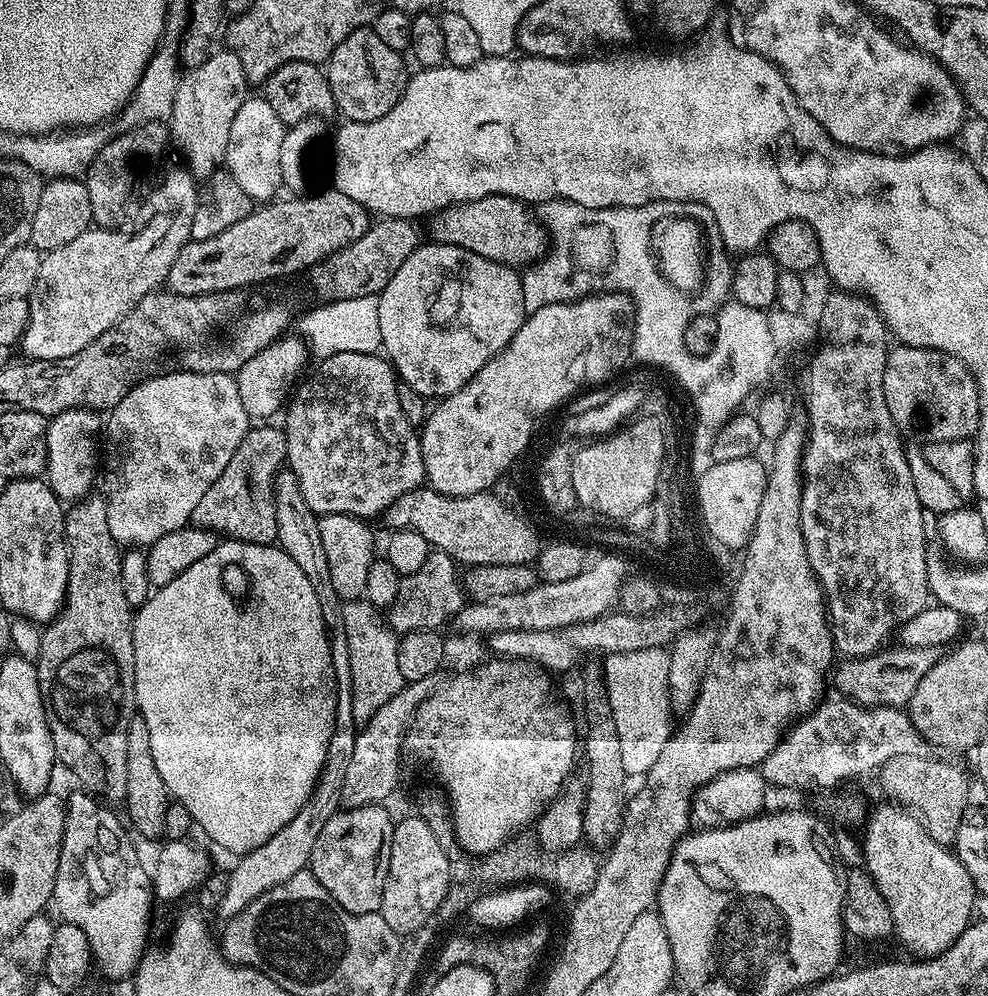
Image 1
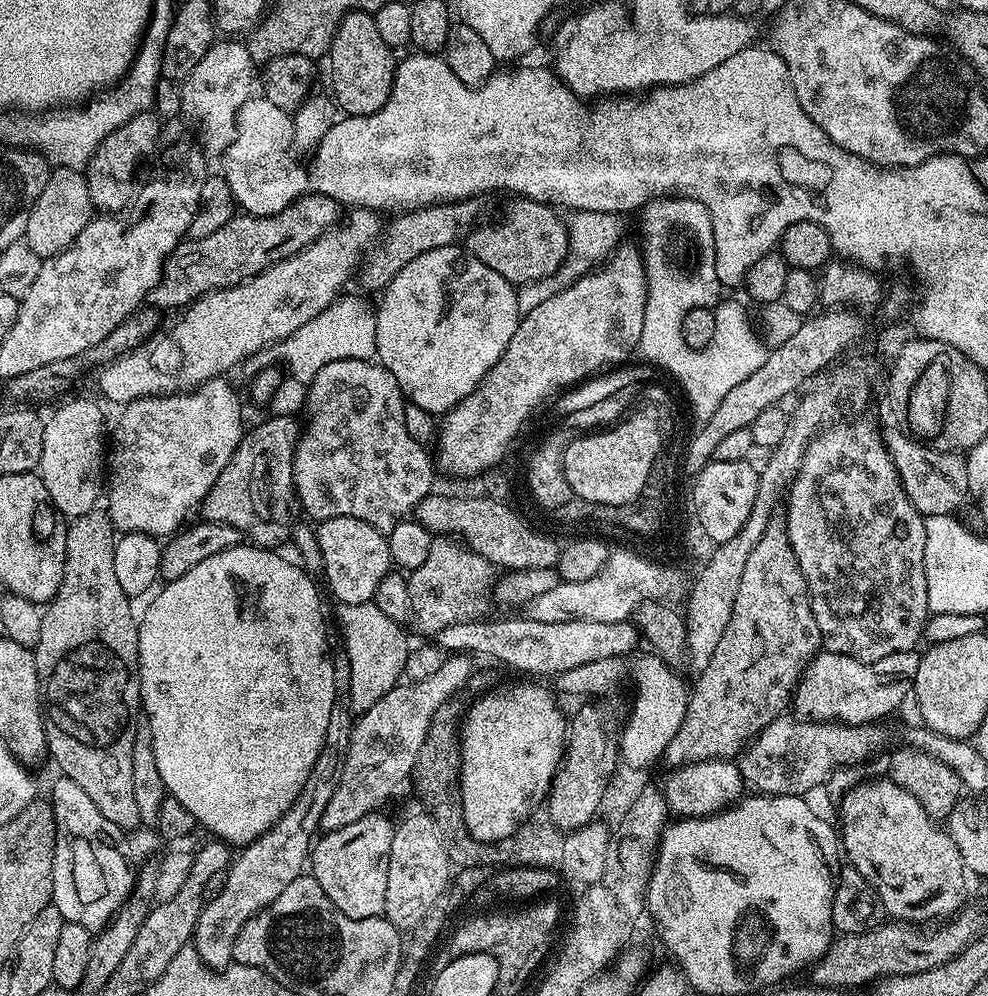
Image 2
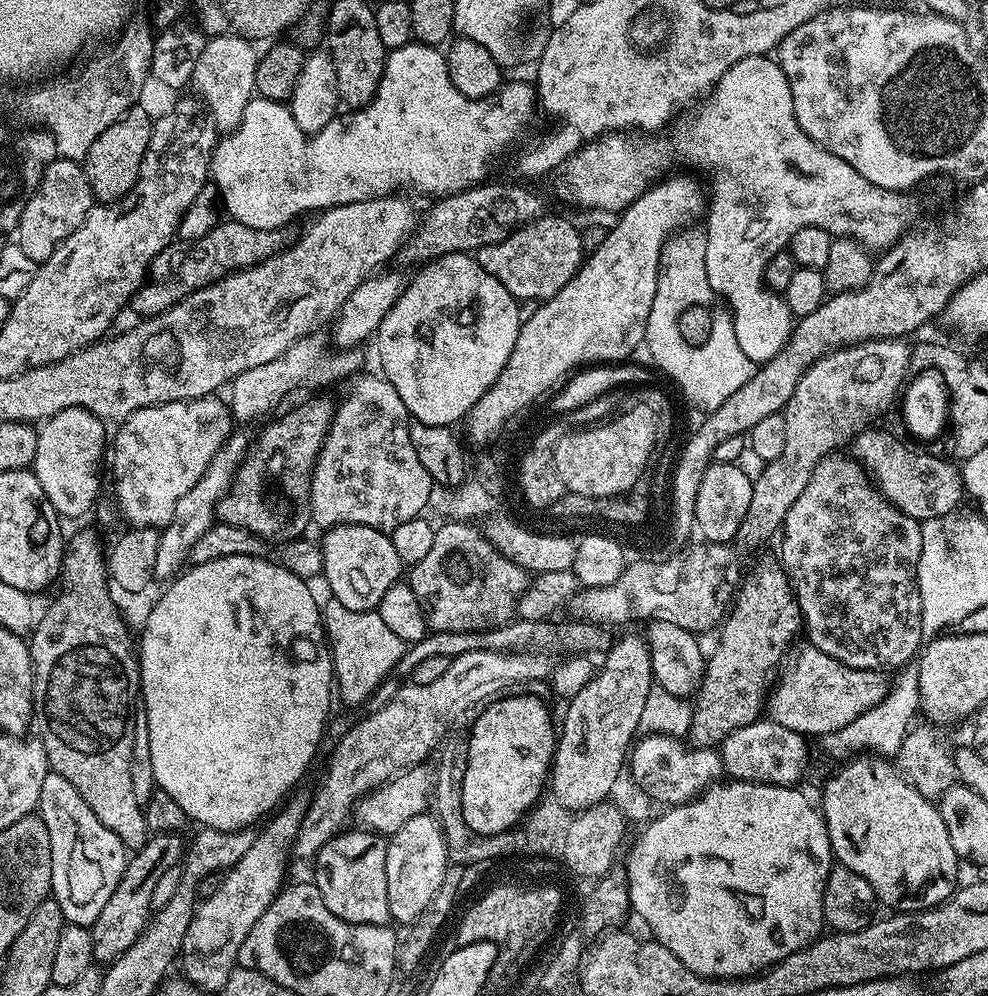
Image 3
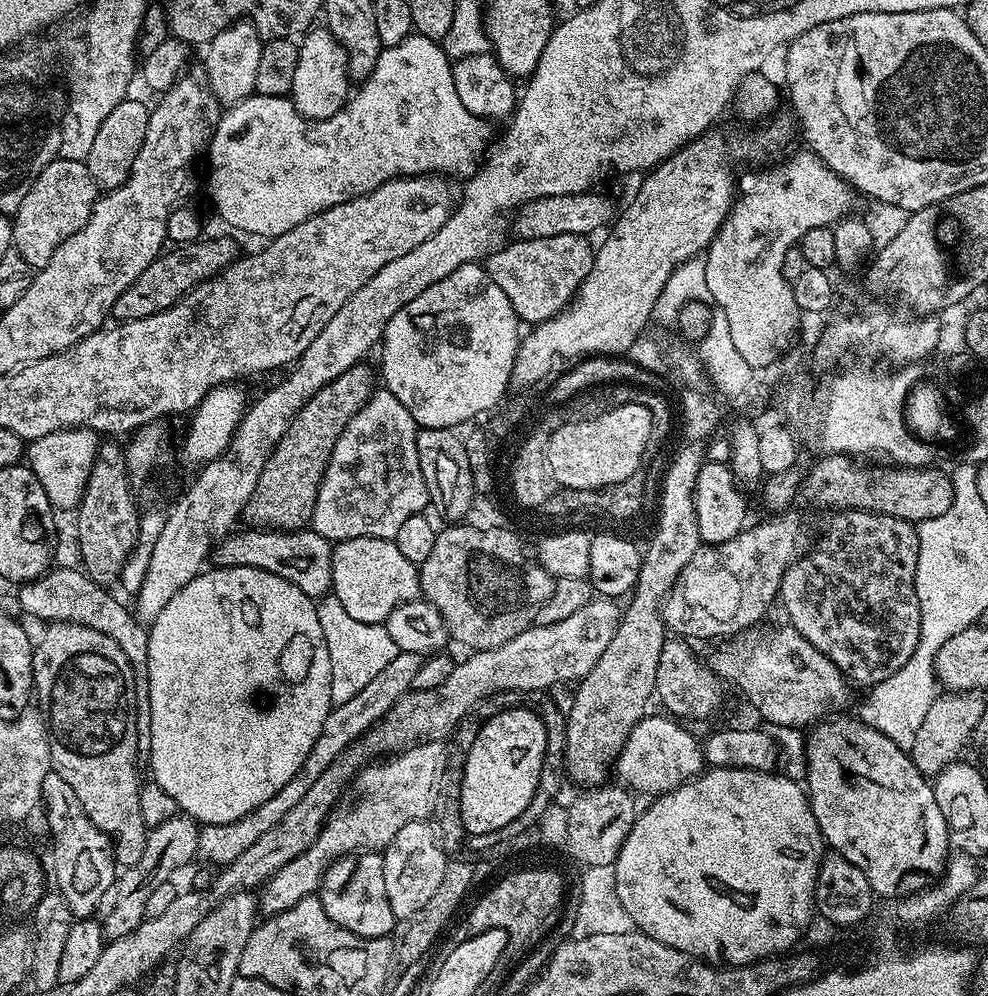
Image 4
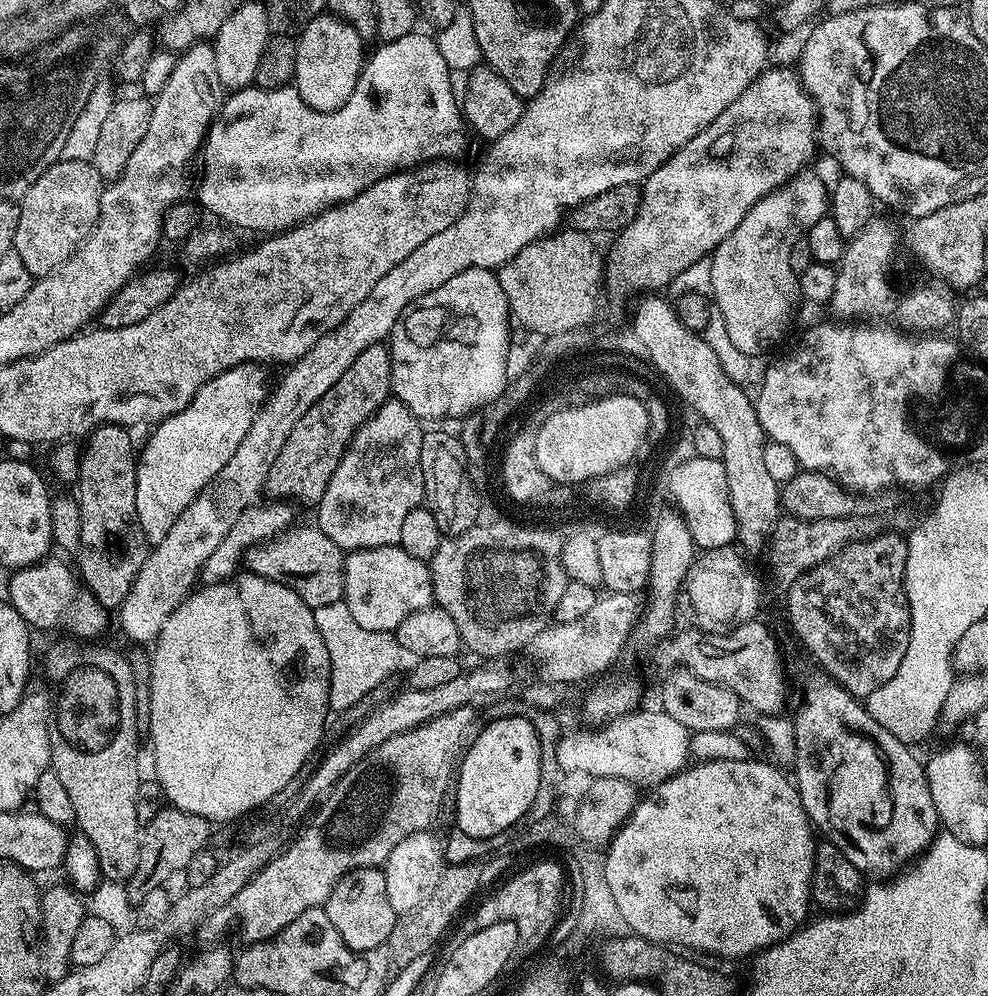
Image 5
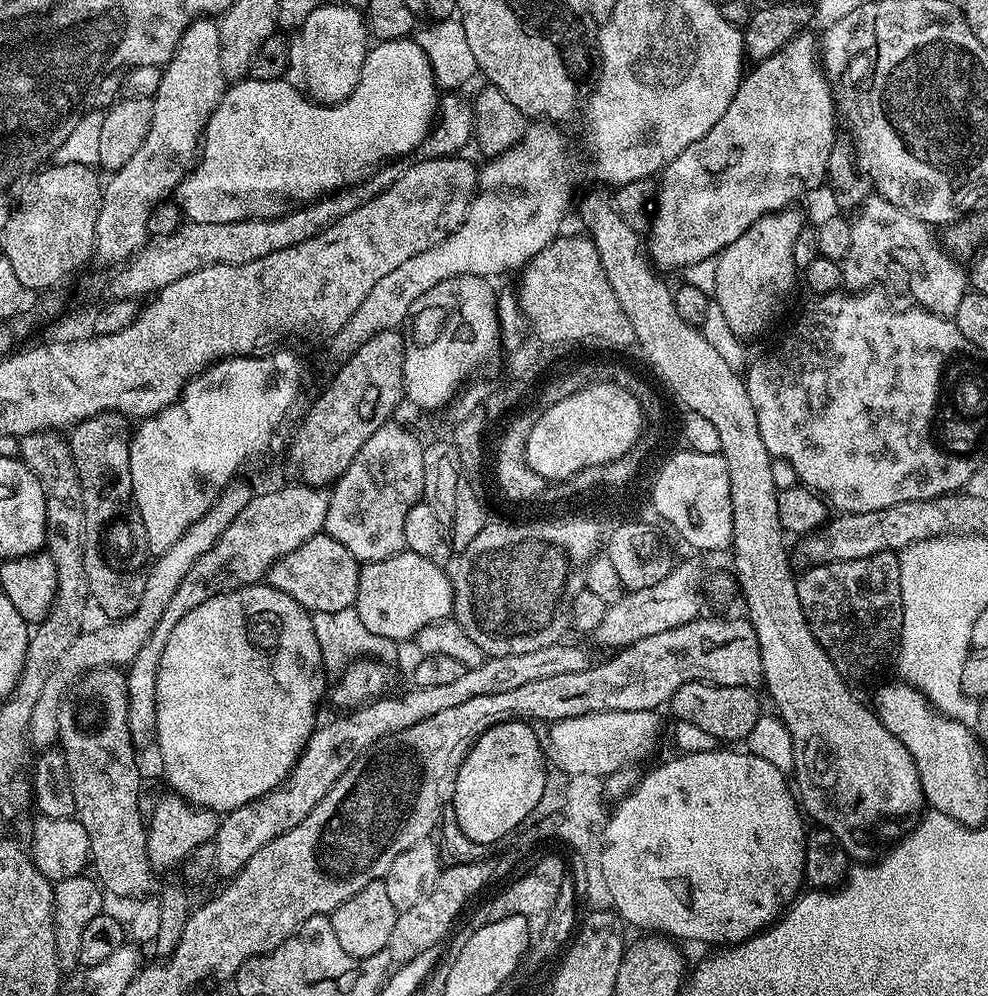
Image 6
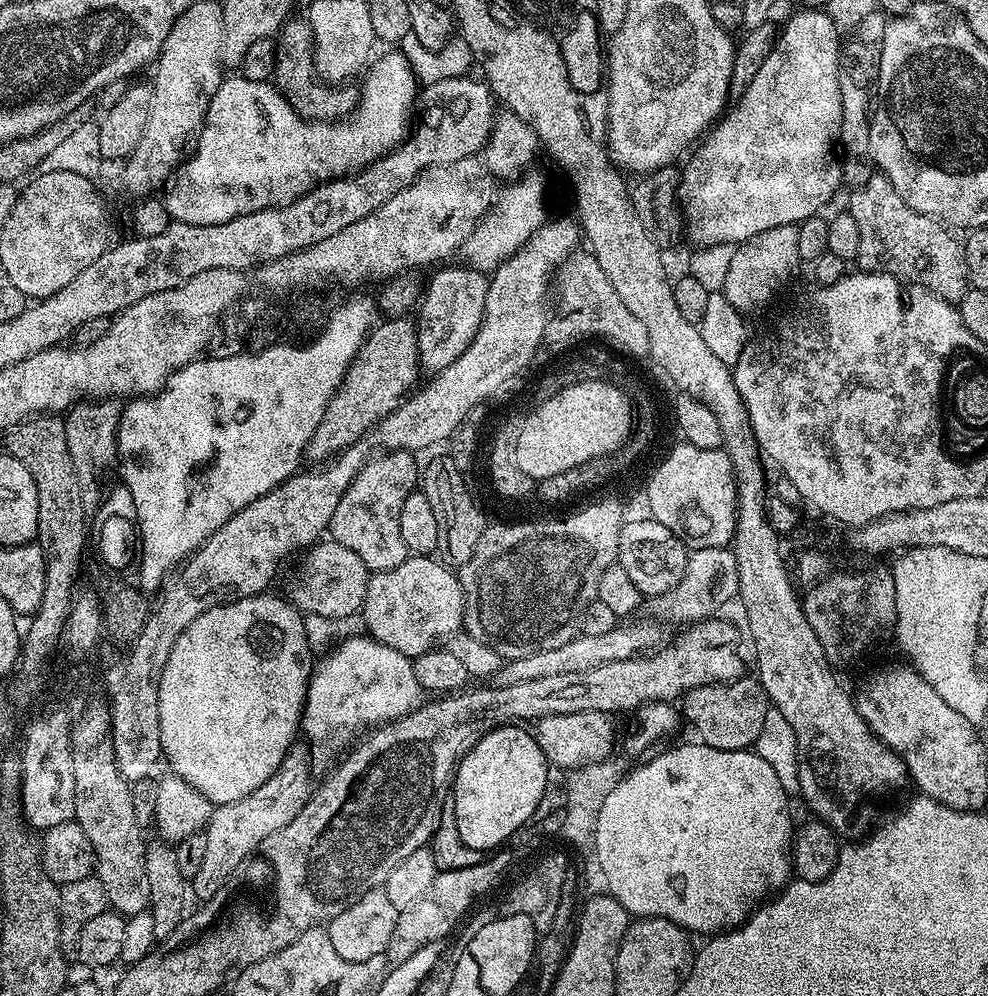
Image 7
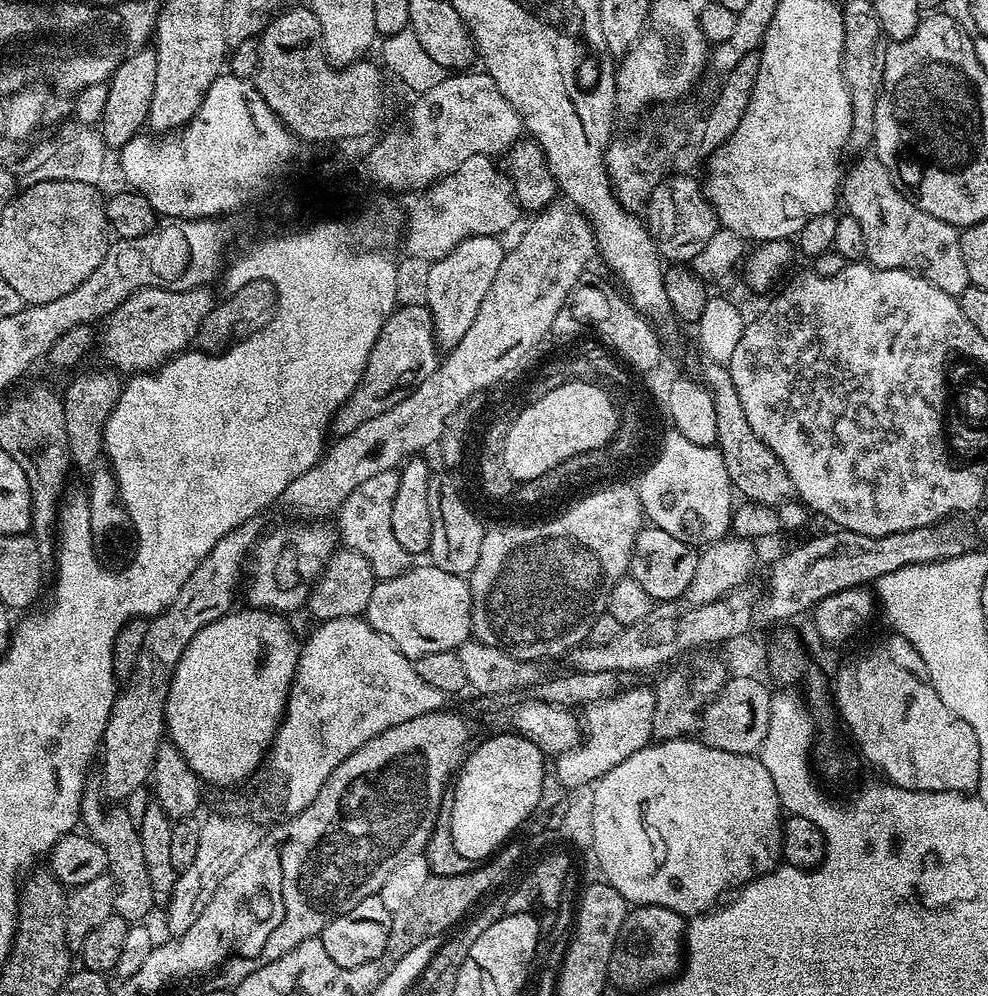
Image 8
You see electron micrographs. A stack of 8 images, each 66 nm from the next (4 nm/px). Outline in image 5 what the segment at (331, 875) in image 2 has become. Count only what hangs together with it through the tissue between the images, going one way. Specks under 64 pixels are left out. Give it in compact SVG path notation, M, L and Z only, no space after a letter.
M357 868L355 872L343 876L322 907L334 930L338 930L342 942L346 942L346 946L355 952L385 947L398 917L394 906L390 906L386 878L380 868Z

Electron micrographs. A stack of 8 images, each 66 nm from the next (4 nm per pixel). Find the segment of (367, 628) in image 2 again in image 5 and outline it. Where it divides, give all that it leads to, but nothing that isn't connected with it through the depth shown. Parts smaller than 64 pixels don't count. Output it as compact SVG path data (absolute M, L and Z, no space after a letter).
M343 602L331 603L313 609L326 652L330 657L331 688L328 691L329 709L333 712L346 712L355 704L361 703L371 688L376 687L388 674L394 671L402 657L400 643L391 632L363 629L350 614Z

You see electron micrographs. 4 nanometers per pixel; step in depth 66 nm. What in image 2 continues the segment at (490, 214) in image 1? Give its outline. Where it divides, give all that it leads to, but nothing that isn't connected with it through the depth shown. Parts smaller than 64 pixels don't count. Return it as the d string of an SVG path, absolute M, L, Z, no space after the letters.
M509 200L512 201L508 204L508 217L501 224L481 223L467 233L467 251L517 286L544 280L556 273L568 257L568 225L565 217L560 217L561 213L555 207L536 200Z

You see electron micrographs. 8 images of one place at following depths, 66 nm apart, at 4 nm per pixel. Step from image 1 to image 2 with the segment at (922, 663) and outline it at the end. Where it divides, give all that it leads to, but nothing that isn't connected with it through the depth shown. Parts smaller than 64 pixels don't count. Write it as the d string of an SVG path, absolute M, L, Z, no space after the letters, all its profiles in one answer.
M821 650L808 664L800 684L796 687L790 701L790 708L799 719L811 721L833 721L838 724L870 726L874 720L888 716L904 699L909 699L913 691L913 681L918 674L920 656L915 651L890 654L886 658L878 658L878 662L862 662L850 658L846 654Z

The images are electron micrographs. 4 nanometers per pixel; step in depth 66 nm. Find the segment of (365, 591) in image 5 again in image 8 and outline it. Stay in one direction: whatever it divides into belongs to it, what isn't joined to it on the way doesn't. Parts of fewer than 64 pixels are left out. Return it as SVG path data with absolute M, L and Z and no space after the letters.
M420 562L417 566L409 567L407 572L398 574L398 578L390 578L389 580L377 580L374 586L374 594L370 594L370 606L366 613L368 625L374 630L378 630L378 634L382 634L386 638L390 638L390 642L401 652L402 655L409 658L415 658L422 654L434 654L438 650L446 650L447 652L459 649L461 644L466 643L472 636L472 591L468 589L468 581L463 575L447 573L446 570L438 569L431 562Z

